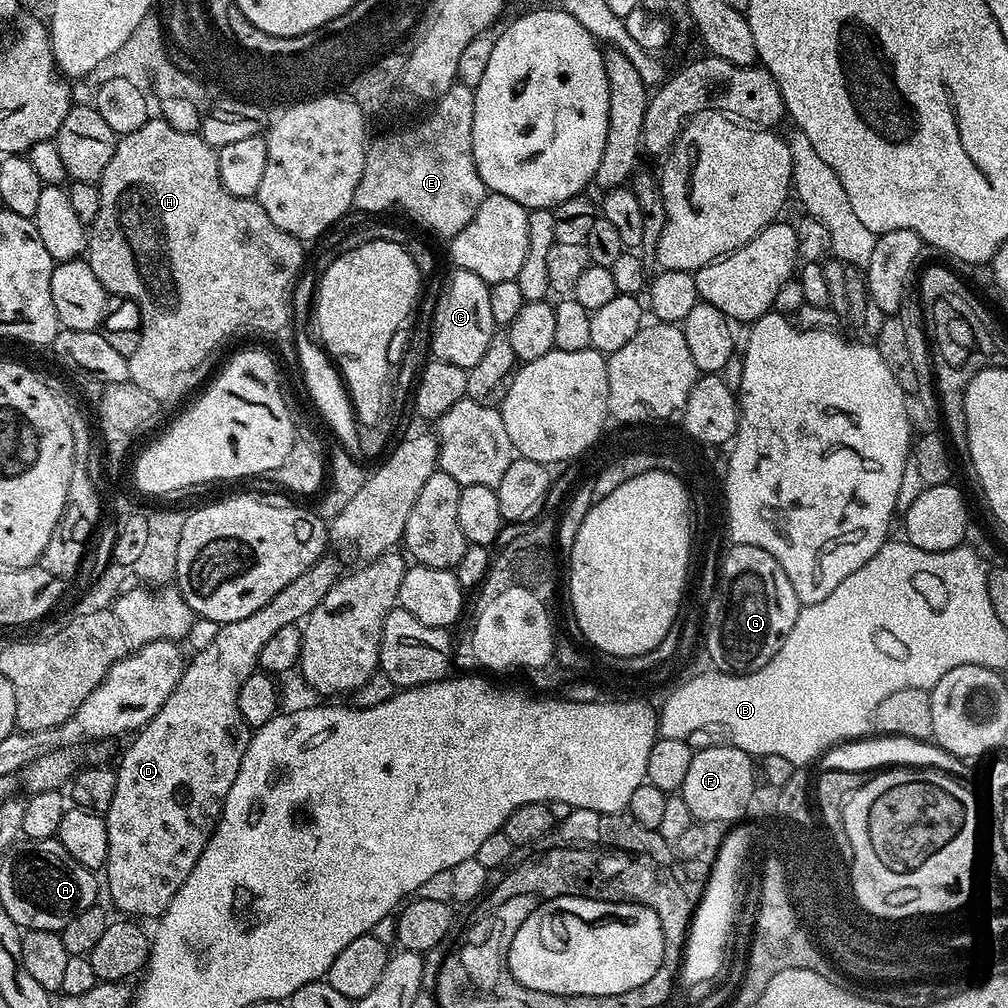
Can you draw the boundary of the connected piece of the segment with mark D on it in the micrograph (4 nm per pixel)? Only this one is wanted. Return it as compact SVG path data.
M325 554L302 570L286 590L278 590L266 606L254 610L254 614L238 622L219 625L215 629L216 637L197 654L187 661L178 686L166 698L162 710L131 737L132 745L124 752L116 768L114 802L110 802L104 816L108 831L108 896L117 908L117 913L128 918L140 916L159 916L168 909L174 894L190 878L194 862L202 854L206 842L212 837L216 821L224 811L224 799L238 778L238 766L242 766L242 754L246 746L250 729L238 710L238 690L252 672L257 671L262 646L267 640L282 630L282 626L299 625L330 594L342 575L340 560L331 554Z

